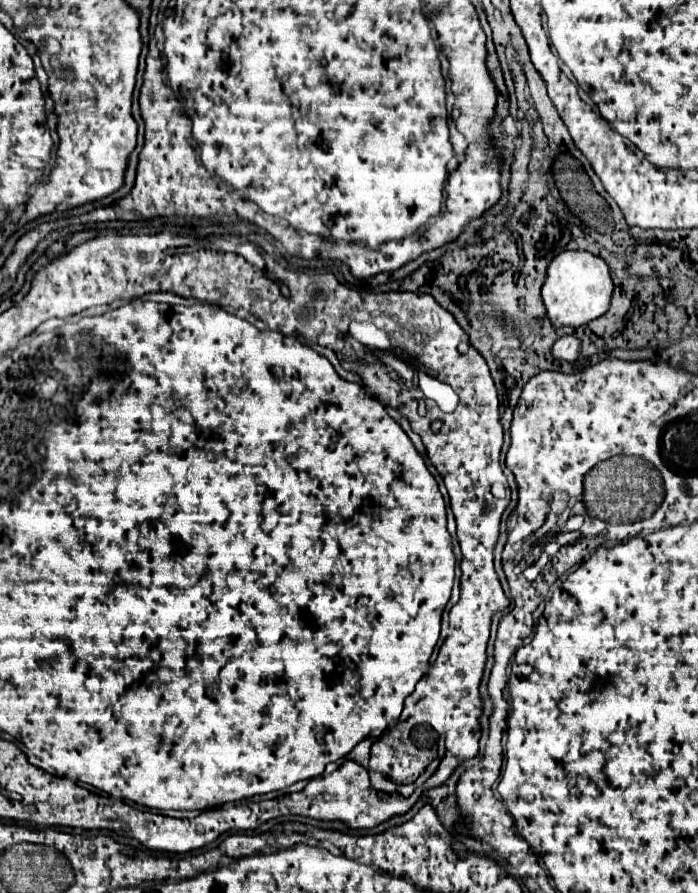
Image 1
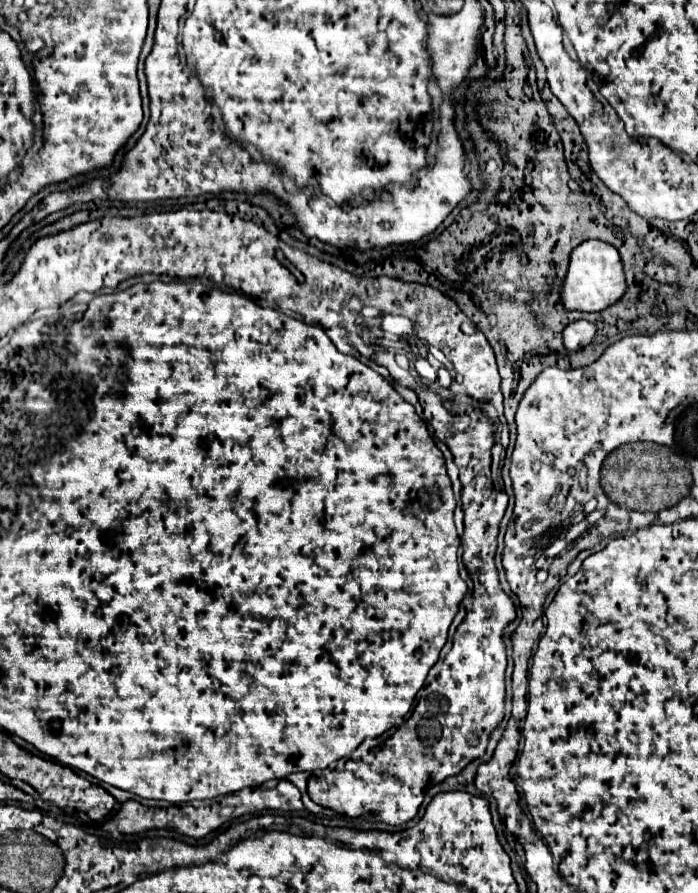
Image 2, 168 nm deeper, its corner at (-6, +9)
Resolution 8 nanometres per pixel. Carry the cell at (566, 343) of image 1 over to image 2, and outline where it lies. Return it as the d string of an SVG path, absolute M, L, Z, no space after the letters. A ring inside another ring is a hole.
M574 321L564 329L564 347L568 351L582 351L592 343L596 335L596 327L590 321Z

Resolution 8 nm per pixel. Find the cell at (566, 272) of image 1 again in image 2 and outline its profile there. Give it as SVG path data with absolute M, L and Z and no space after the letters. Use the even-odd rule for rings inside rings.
M584 241L570 253L570 265L560 289L560 301L568 311L596 313L616 303L624 295L624 289L626 281L618 249L604 241Z

